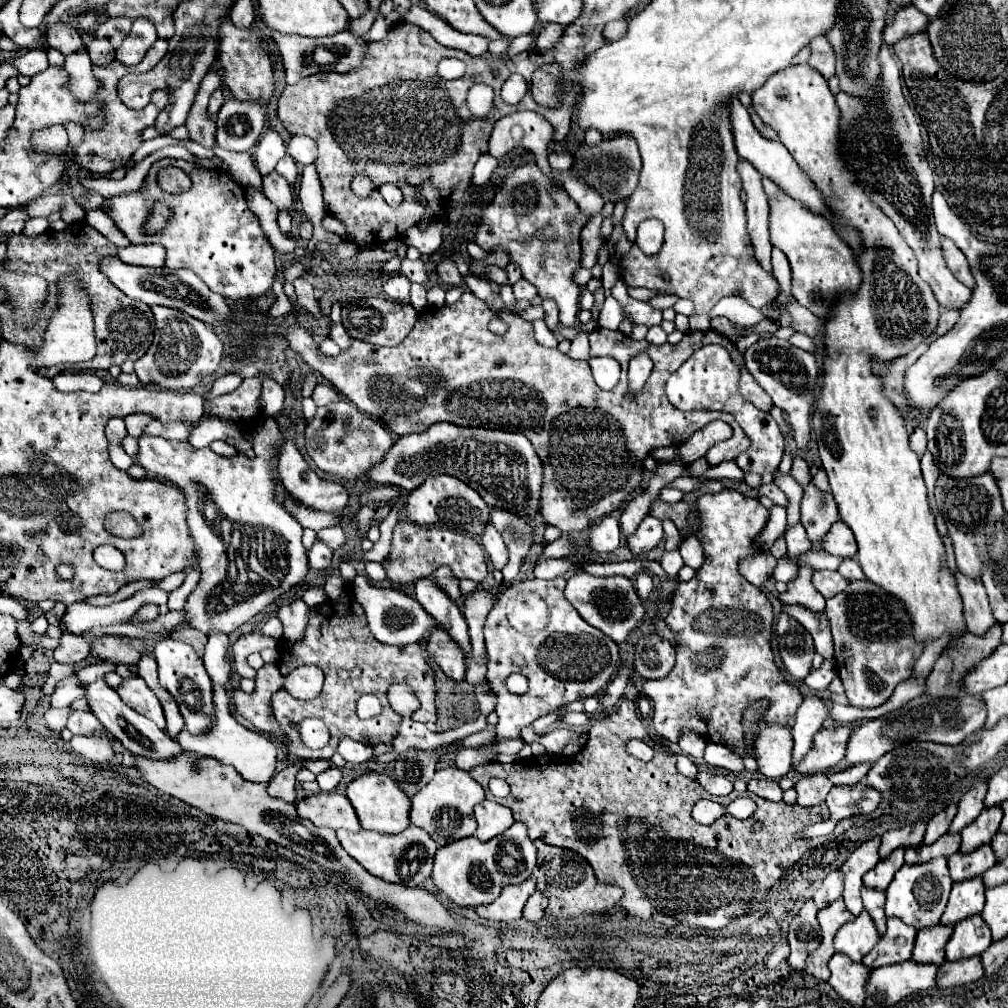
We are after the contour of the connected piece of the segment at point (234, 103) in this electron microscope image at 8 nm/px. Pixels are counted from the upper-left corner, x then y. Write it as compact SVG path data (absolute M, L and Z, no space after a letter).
M234 97L228 99L216 117L216 125L218 125L216 143L228 151L250 151L258 143L264 131L266 117L268 117L266 109L268 109L268 103L264 101L238 101Z

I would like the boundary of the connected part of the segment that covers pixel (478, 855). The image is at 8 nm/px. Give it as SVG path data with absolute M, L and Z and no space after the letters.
M514 823L504 835L498 835L486 843L476 837L452 841L436 851L432 881L438 893L446 895L460 907L478 907L494 901L506 885L518 885L526 881L536 863L536 847L528 839L526 827Z

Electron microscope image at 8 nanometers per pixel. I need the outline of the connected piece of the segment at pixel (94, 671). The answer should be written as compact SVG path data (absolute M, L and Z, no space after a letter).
M98 663L98 665L86 665L86 667L82 667L82 669L78 669L76 673L74 673L74 677L76 679L80 679L82 683L92 683L92 681L96 681L96 679L102 679L102 675L104 673L108 673L108 671L114 671L114 663Z

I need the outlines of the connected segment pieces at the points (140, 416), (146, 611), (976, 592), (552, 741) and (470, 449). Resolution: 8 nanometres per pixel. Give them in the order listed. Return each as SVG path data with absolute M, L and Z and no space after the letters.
M134 413L134 415L128 415L124 421L126 421L126 429L128 429L128 435L132 437L140 437L142 435L142 429L146 427L146 423L150 421L152 417L150 415L144 415L144 413Z
M142 605L138 611L136 611L136 617L140 621L154 621L158 617L158 607L156 605Z
M956 571L956 581L958 581L958 591L964 601L964 619L968 625L968 631L982 637L990 631L990 627L996 625L996 619L992 615L990 603L986 589L980 581L968 579L966 575Z
M556 727L556 729L552 729L552 731L544 733L544 735L540 735L538 741L546 747L546 751L548 751L550 755L562 755L562 751L564 751L564 747L566 747L568 743L584 745L584 743L588 741L588 735L586 735L586 733L570 731L568 727Z
M434 423L424 433L400 437L386 457L366 473L366 477L374 483L396 485L412 491L428 477L440 473L466 481L466 485L480 493L490 509L506 509L518 517L528 517L528 521L536 519L540 513L542 461L524 433Z

